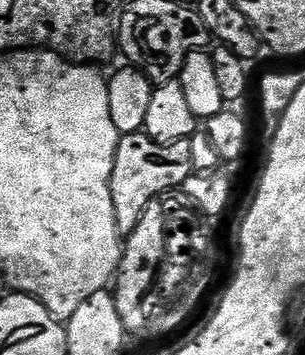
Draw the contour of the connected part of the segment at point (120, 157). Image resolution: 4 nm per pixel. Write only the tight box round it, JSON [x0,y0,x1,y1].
[110,132,192,235]

